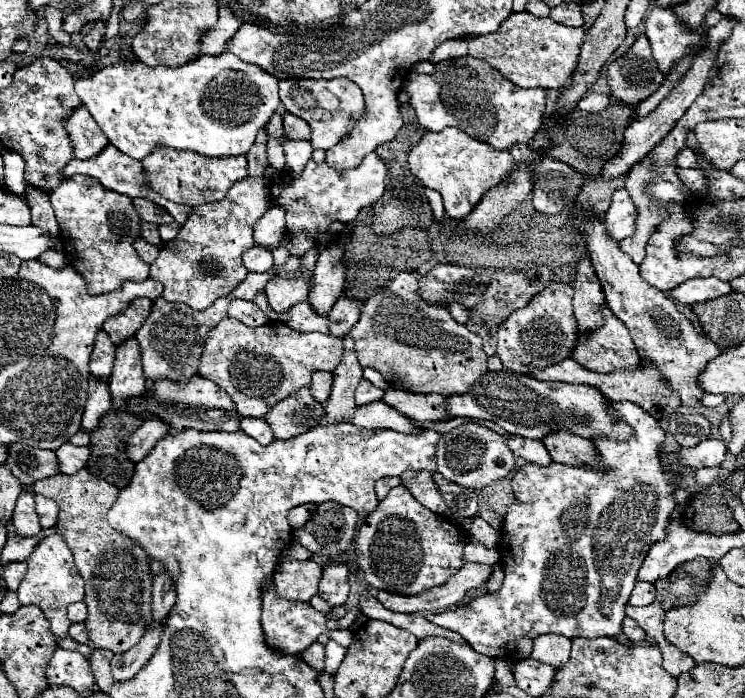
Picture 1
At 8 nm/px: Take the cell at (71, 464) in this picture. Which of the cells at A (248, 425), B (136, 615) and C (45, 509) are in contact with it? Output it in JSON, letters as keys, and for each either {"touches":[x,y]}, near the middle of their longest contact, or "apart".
{"A":"apart","B":{"touches":[73,473]},"C":"apart"}

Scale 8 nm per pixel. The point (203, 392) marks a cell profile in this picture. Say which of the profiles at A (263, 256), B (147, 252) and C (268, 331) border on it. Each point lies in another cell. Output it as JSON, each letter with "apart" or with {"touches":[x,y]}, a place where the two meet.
{"A":"apart","B":"apart","C":{"touches":[224,391]}}

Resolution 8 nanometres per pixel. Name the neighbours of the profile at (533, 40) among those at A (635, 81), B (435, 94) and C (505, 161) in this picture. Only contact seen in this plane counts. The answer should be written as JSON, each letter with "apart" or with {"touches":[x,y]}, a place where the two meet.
{"A":"apart","B":{"touches":[503,75]},"C":"apart"}

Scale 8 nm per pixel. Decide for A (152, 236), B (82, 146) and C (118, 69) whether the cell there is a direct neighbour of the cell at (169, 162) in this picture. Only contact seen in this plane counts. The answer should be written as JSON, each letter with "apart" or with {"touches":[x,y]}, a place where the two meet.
{"A":"apart","B":"apart","C":{"touches":[191,151]}}

